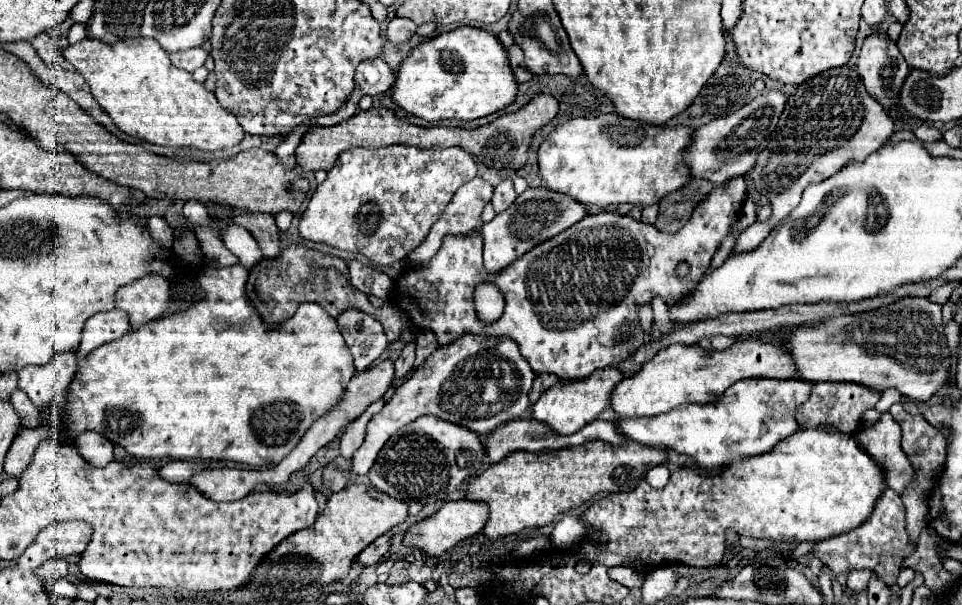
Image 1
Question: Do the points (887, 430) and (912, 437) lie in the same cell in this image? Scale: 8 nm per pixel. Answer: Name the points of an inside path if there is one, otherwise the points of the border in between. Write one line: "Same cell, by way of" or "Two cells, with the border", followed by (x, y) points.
Two cells, with the border (889, 412), (892, 420), (895, 420), (901, 426), (901, 447), (904, 454), (908, 457), (908, 462), (911, 463), (914, 477)

